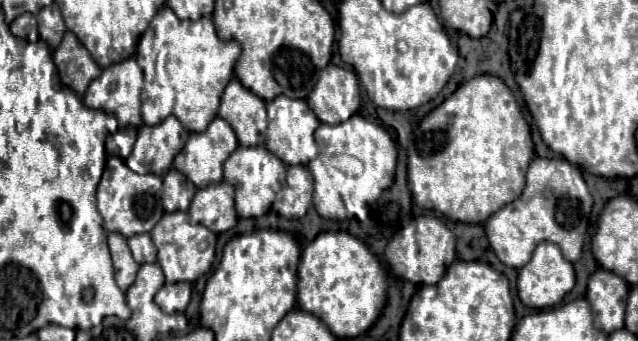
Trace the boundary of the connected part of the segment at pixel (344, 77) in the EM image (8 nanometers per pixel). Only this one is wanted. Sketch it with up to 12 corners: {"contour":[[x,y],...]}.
{"contour":[[327,65],[311,95],[321,123],[347,121],[361,103],[355,71]]}

